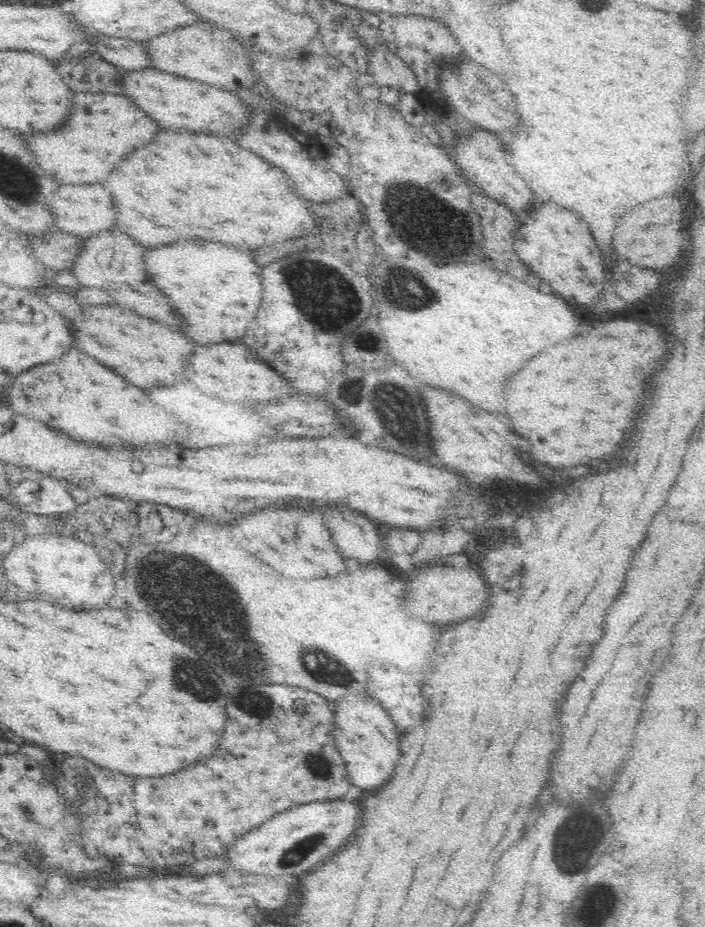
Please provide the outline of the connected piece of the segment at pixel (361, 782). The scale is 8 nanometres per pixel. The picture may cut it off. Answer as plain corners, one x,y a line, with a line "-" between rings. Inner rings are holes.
370,700
370,702
362,702
360,706
350,706
346,712
334,712
334,724
336,724
336,732
334,732
336,748
340,748
340,754
346,760
350,782
364,790
382,786
392,776
396,768
394,762
400,754
398,752
400,732
394,726
392,718
374,700

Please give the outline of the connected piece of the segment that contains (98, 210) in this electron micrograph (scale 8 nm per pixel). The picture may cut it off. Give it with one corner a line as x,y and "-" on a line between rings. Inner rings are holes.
86,184
86,186
78,186
78,188
62,188
60,186
51,197
48,197
48,210
52,212
58,230
62,230
66,234
74,234
74,236
94,234
98,230
104,232
116,224
112,196
100,184

